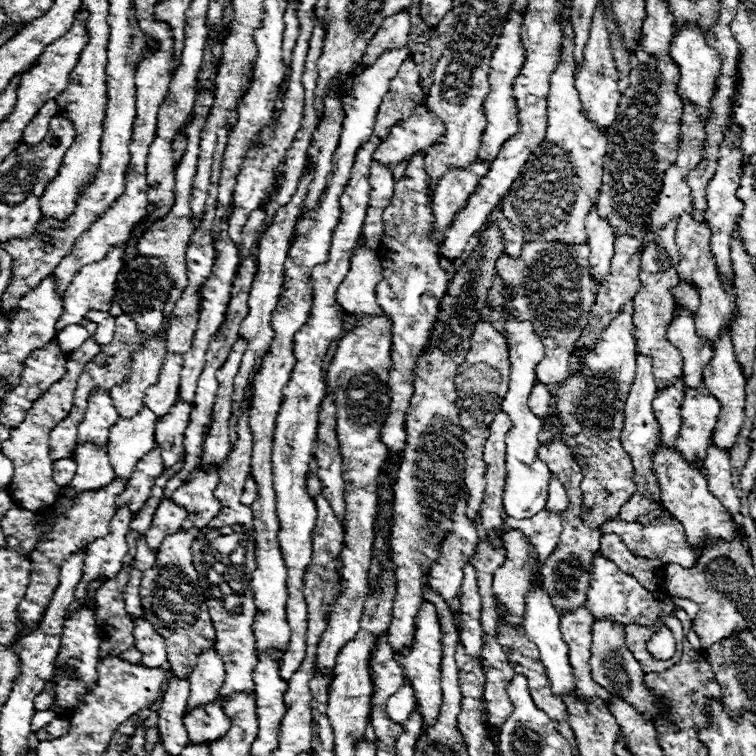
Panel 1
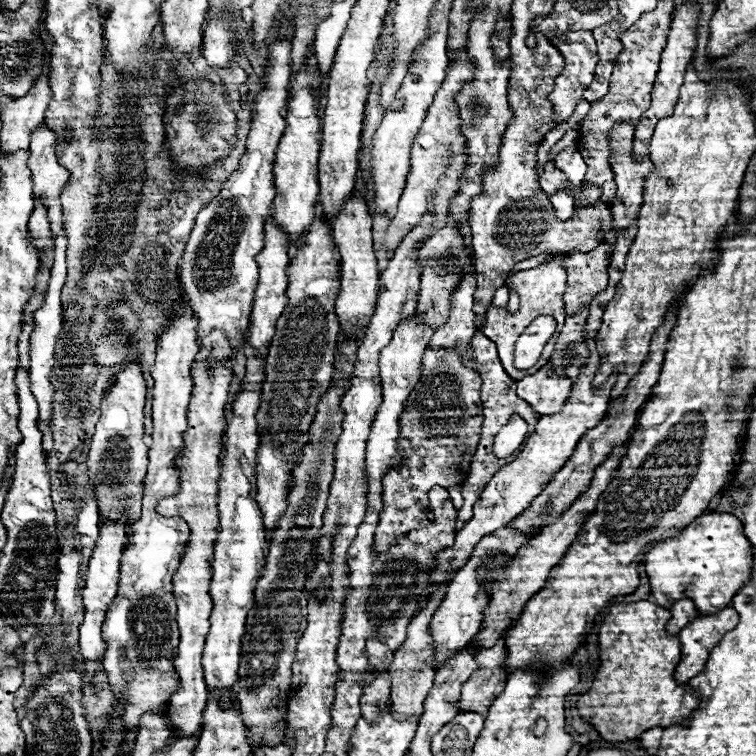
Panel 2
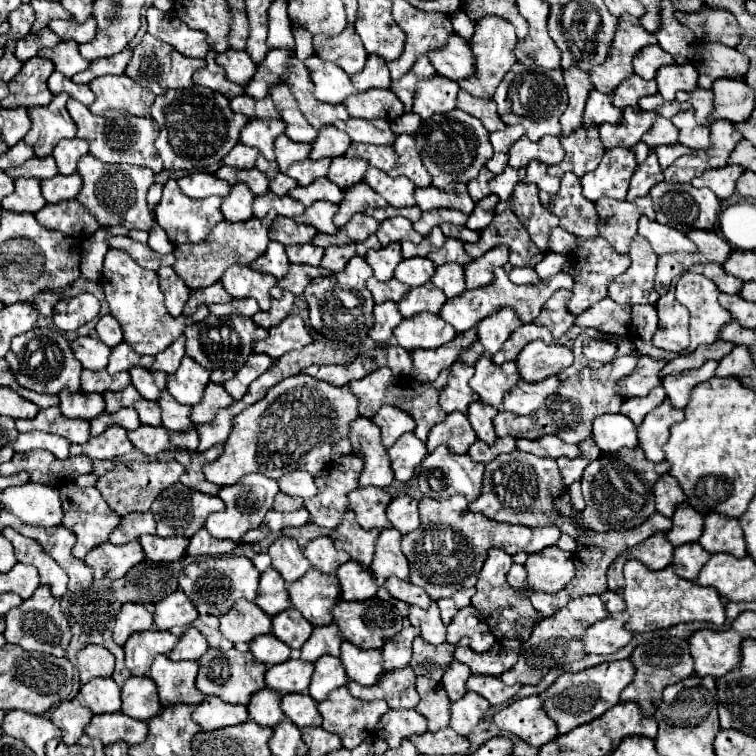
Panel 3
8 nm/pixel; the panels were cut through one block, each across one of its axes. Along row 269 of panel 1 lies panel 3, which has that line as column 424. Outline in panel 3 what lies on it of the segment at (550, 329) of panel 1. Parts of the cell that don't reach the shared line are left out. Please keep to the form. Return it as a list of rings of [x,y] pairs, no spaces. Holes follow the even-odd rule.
[[[450,496],[446,500],[422,498],[420,500],[420,528],[402,536],[402,552],[410,562],[410,582],[424,588],[426,594],[438,602],[462,588],[472,588],[478,580],[482,564],[490,548],[500,548],[508,554],[526,552],[534,554],[546,546],[554,546],[560,538],[560,530],[554,526],[526,528],[490,520],[484,514],[470,512],[464,496]]]

